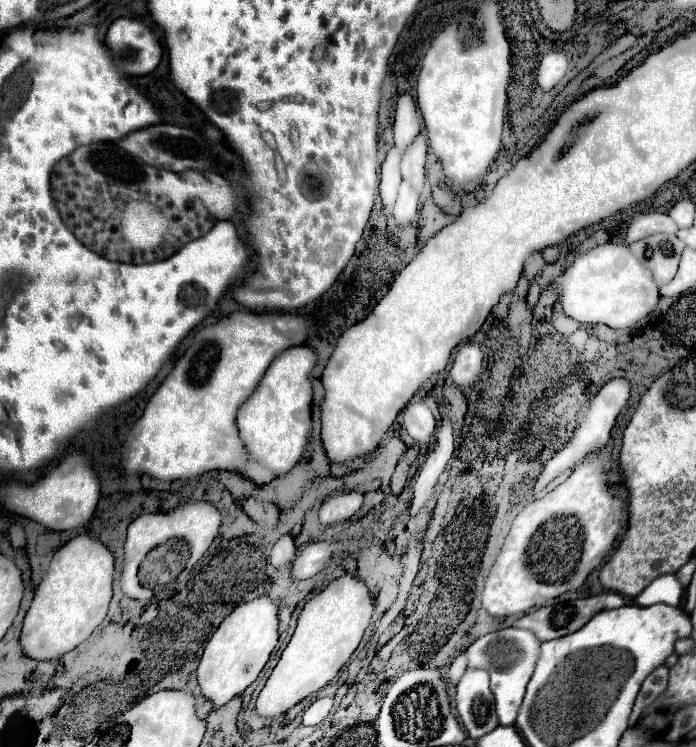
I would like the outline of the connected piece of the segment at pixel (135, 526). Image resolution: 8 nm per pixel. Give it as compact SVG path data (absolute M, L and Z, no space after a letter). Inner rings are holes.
M189 500L189 502L181 502L177 508L169 510L169 512L153 512L153 514L141 514L139 518L135 518L129 528L127 528L127 540L125 540L125 566L123 566L123 574L121 574L121 588L127 596L137 598L135 596L135 586L139 588L139 578L137 578L137 568L141 564L141 560L145 558L145 554L159 546L165 544L169 538L185 538L191 544L191 562L195 564L211 546L211 542L215 540L217 532L219 532L219 524L221 524L221 514L219 510L211 504L211 502L203 502L203 500ZM139 546L147 548L145 552L139 550Z

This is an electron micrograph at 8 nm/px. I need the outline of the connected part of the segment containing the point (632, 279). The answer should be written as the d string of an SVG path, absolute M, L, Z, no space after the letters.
M609 242L609 244L601 244L593 250L589 250L587 254L575 258L573 266L563 270L563 274L559 278L555 278L553 284L557 286L557 290L561 294L565 314L577 322L583 322L583 324L599 324L601 322L601 324L607 324L611 328L633 328L659 302L659 288L653 280L653 274L649 272L649 268L645 268L631 254L629 246L625 246L625 244Z

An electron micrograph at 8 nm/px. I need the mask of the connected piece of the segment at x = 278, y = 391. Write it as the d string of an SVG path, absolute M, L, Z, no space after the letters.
M293 346L279 354L267 368L253 396L239 408L237 424L253 460L263 462L275 476L289 472L301 458L311 432L311 370L317 354L309 346Z

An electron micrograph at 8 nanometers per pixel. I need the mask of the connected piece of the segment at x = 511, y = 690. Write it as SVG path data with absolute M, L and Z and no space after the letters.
M503 628L491 634L485 634L483 638L475 640L467 648L467 658L469 658L469 668L485 668L491 676L491 692L495 696L495 706L497 706L497 716L501 726L513 726L515 716L519 712L525 686L535 670L535 662L539 658L539 640L533 636L529 630L519 630L519 628Z

